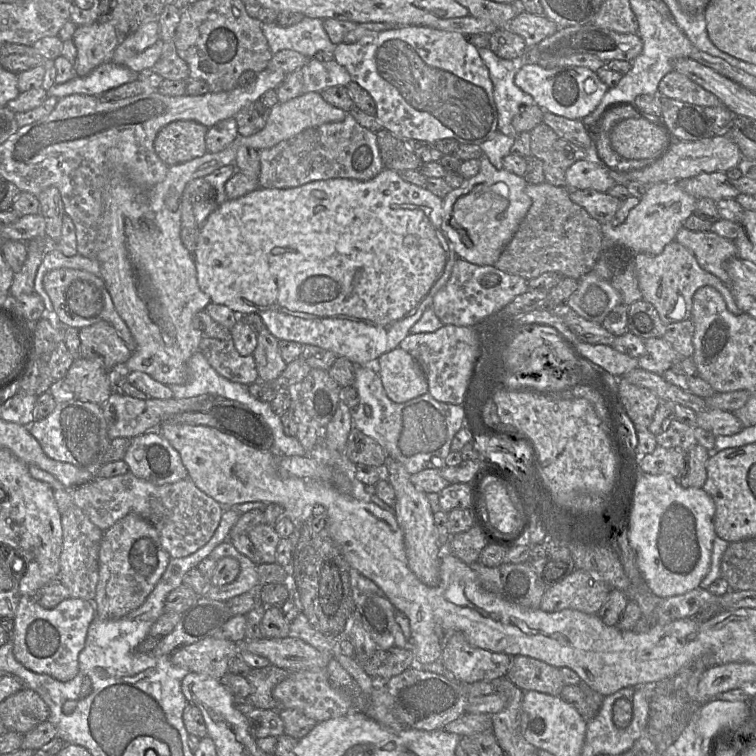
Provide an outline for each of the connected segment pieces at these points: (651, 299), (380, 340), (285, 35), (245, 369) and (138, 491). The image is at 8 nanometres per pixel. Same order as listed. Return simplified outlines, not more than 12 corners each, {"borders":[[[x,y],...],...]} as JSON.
{"borders":[[[676,240],[658,255],[636,253],[642,299],[665,325],[691,319],[693,295],[718,290],[743,313],[729,286]],[[386,168],[204,222],[213,303],[365,365],[457,255]],[[323,19],[288,27],[262,23],[273,54],[288,49],[307,58],[336,46]],[[203,337],[199,351],[224,378],[259,381],[253,355],[232,339]],[[129,471],[71,490],[103,532],[130,513],[171,559],[205,546],[224,511],[189,478]]]}

